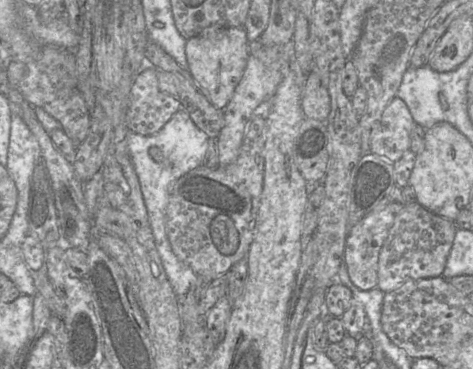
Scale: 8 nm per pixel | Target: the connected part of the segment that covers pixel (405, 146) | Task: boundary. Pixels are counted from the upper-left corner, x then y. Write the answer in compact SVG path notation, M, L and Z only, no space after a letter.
M394 97L373 125L370 151L395 163L410 150L413 127L408 106L400 97Z

